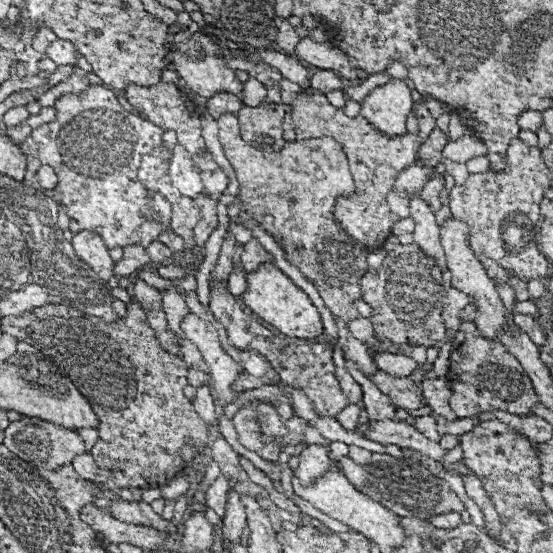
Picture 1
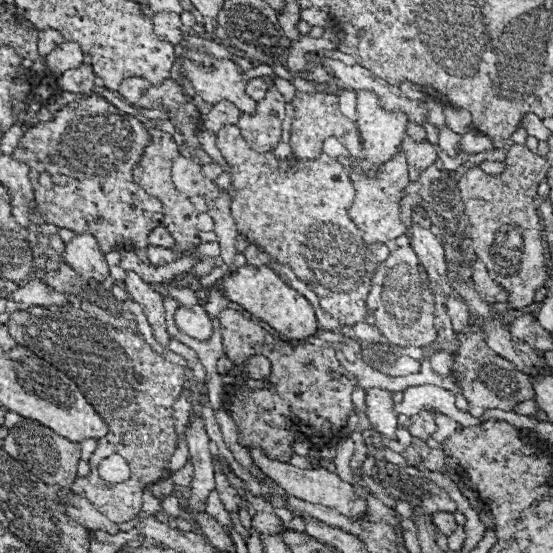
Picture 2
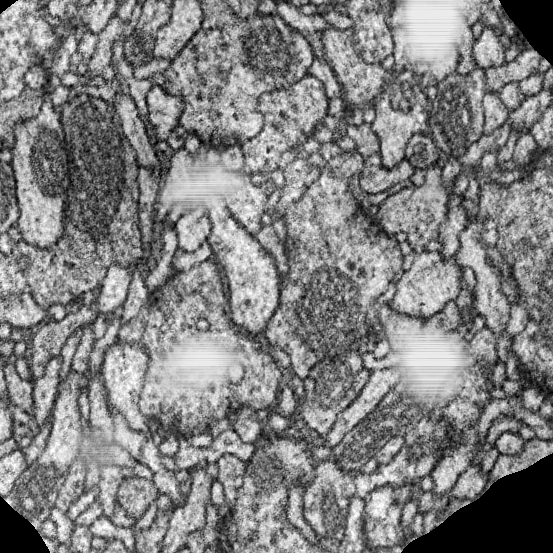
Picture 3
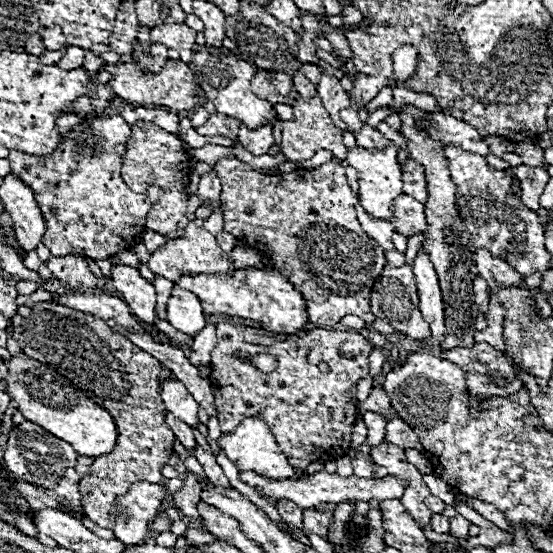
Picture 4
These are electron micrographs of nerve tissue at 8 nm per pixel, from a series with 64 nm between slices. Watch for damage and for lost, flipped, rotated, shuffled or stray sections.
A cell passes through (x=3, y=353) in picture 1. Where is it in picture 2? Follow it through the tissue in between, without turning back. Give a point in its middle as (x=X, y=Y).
(x=4, y=339)

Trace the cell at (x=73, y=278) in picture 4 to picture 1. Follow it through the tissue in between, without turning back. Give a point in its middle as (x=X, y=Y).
(x=88, y=246)

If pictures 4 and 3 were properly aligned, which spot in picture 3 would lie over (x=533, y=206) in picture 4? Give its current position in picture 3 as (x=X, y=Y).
(x=489, y=436)

